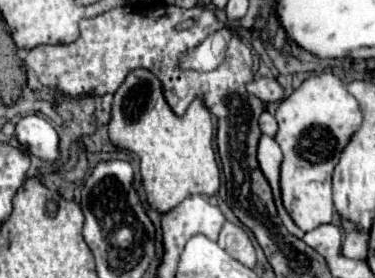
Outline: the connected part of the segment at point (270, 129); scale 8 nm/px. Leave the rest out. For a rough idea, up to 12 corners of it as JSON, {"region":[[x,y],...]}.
{"region":[[265,111],[259,117],[259,127],[265,135],[275,135],[277,121]]}

